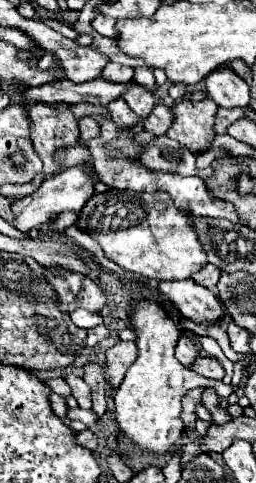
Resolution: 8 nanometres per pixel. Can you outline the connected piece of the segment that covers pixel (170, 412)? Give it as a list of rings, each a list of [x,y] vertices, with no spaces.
[[[140,300],[130,316],[132,328],[138,332],[138,358],[126,372],[120,388],[114,392],[116,422],[122,434],[142,450],[166,454],[180,438],[184,424],[180,422],[180,398],[197,387],[212,387],[222,399],[228,398],[234,389],[220,380],[208,379],[184,368],[174,358],[174,346],[180,338],[180,330],[170,320],[168,312],[154,300]]]

